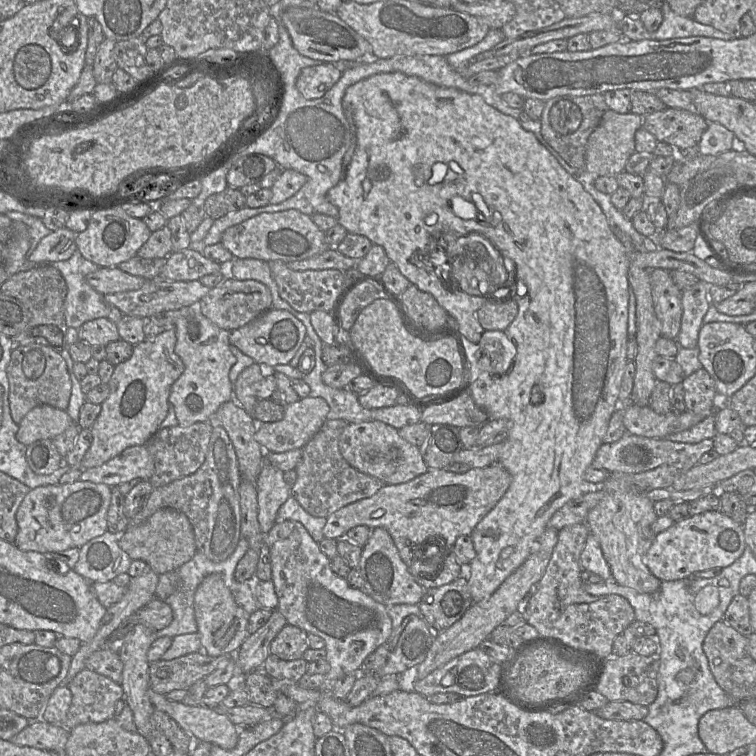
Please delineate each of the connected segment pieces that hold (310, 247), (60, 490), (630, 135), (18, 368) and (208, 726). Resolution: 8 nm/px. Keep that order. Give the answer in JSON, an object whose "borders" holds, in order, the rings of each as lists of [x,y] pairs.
{"borders":[[[[295,209],[255,215],[227,228],[220,243],[231,252],[233,258],[254,258],[267,262],[304,260],[330,248],[324,231],[312,221],[311,216]]],[[[81,480],[31,489],[16,512],[18,533],[14,544],[22,551],[39,553],[60,553],[82,547],[107,531],[111,492],[112,488],[106,484]]],[[[608,109],[586,145],[586,168],[596,178],[616,177],[624,171],[630,156],[635,153],[635,133],[642,127],[643,116],[634,113],[620,114]]],[[[28,344],[20,346],[11,352],[10,362],[7,366],[9,381],[9,404],[11,416],[19,425],[25,415],[39,405],[66,410],[72,390],[72,382],[65,359],[61,353],[40,345]]],[[[151,689],[149,698],[155,710],[171,717],[194,742],[208,742],[226,750],[236,747],[240,728],[216,709],[203,704],[188,706],[182,702],[171,701]]]]}

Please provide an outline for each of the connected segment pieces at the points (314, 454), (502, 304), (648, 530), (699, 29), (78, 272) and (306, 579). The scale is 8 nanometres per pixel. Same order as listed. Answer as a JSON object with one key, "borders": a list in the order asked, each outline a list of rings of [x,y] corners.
{"borders":[[[[342,419],[326,420],[302,448],[302,458],[295,467],[297,479],[291,487],[291,495],[312,516],[327,518],[346,505],[373,496],[386,485],[380,479],[356,470],[343,458],[339,437],[347,424]]],[[[491,293],[491,299],[486,301],[477,311],[476,318],[483,327],[484,330],[505,330],[509,324],[514,320],[517,315],[518,305],[513,299],[493,299]]],[[[609,478],[601,485],[605,497],[592,508],[586,523],[599,541],[604,558],[610,566],[612,579],[619,585],[636,590],[639,593],[654,593],[659,590],[662,581],[656,578],[644,563],[655,534],[652,524],[657,519],[654,502],[645,492],[619,478]]],[[[666,2],[663,3],[661,11],[663,21],[657,31],[652,33],[652,39],[665,40],[691,36],[712,37],[722,40],[733,39],[728,33],[701,24],[694,20],[693,17],[684,17],[675,13]]],[[[78,249],[68,260],[50,264],[59,270],[67,284],[64,301],[67,327],[78,329],[87,321],[107,318],[108,303],[104,300],[104,295],[86,282],[86,276],[95,272],[99,268],[98,265],[85,259]]],[[[299,521],[276,522],[265,535],[264,543],[270,551],[277,609],[288,624],[324,639],[330,670],[324,675],[322,687],[317,689],[332,693],[338,679],[360,673],[365,658],[390,640],[392,621],[386,606],[362,589],[351,587],[346,578],[337,576],[331,569],[330,559]]]]}

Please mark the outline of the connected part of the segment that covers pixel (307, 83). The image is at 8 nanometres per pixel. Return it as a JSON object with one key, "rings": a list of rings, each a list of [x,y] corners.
{"rings":[[[331,62],[308,66],[301,70],[296,87],[307,100],[321,98],[340,79],[342,72]]]}

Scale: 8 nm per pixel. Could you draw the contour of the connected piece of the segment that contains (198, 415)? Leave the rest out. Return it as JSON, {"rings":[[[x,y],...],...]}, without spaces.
{"rings":[[[199,303],[182,307],[180,310],[181,316],[174,324],[175,353],[183,362],[184,371],[173,383],[168,401],[174,407],[178,425],[189,426],[196,422],[207,422],[223,403],[233,398],[229,372],[236,363],[236,357],[230,351],[230,332],[206,318]]]}

